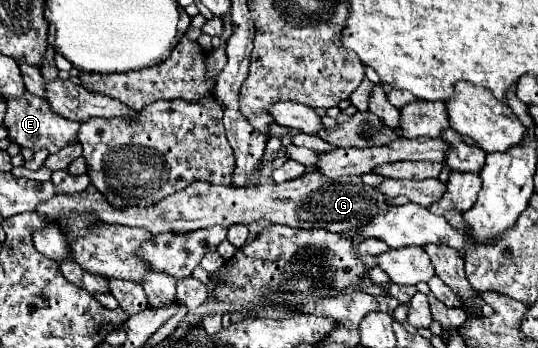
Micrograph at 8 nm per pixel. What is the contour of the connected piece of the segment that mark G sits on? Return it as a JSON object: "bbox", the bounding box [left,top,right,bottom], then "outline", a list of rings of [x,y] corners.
{"bbox":[36,169,386,235],"outline":[[[308,169],[298,179],[286,181],[286,183],[260,183],[256,187],[222,187],[212,185],[204,181],[194,181],[186,189],[164,197],[156,205],[126,205],[124,209],[116,209],[104,201],[104,195],[90,185],[82,193],[66,195],[56,193],[50,201],[44,201],[40,209],[36,209],[38,217],[56,221],[62,215],[68,215],[72,211],[78,211],[82,215],[94,215],[102,223],[116,223],[116,225],[128,225],[128,227],[142,227],[148,229],[152,235],[174,231],[174,233],[186,233],[196,229],[206,229],[212,225],[230,227],[234,223],[250,225],[254,221],[270,221],[280,223],[296,229],[328,229],[332,233],[342,235],[354,235],[354,231],[360,227],[360,223],[366,223],[372,213],[386,209],[386,199],[382,193],[378,193],[374,187],[366,187],[364,183],[354,183],[348,179],[328,179],[316,169]]]}

